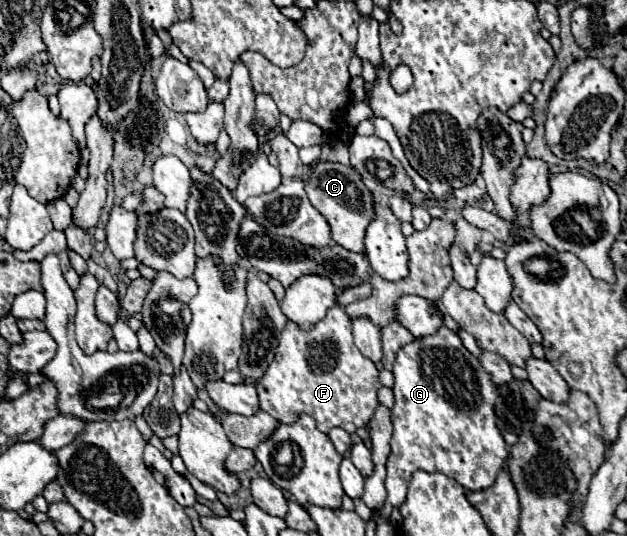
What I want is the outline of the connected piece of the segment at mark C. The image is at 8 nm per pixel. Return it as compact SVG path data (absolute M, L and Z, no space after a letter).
M316 163L310 181L306 183L306 193L310 203L326 217L332 229L332 239L354 253L364 253L364 231L370 225L374 211L374 199L370 189L362 183L360 175L352 167L344 167L340 163Z

